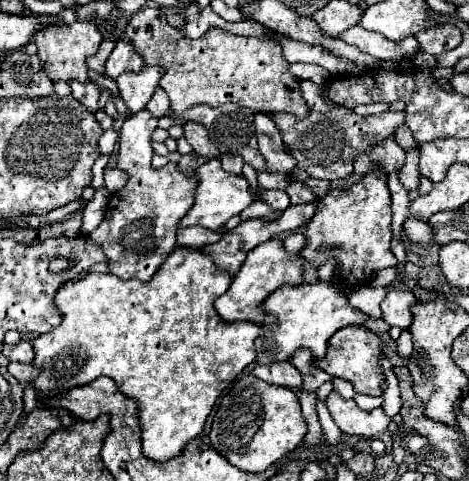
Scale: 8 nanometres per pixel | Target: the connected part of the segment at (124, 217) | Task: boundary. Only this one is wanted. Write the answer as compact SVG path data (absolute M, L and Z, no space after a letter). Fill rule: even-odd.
M147 109L135 117L125 119L119 135L119 155L115 169L129 173L129 179L121 191L111 195L103 223L89 235L103 247L105 255L109 257L109 271L121 279L135 275L141 281L151 281L155 271L175 249L175 233L179 221L195 203L195 171L183 173L177 163L167 163L161 169L151 167L151 135L157 127L158 119ZM129 269L135 269L135 273L129 273Z

